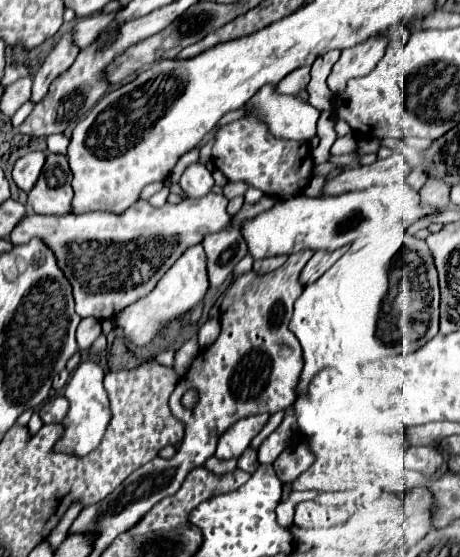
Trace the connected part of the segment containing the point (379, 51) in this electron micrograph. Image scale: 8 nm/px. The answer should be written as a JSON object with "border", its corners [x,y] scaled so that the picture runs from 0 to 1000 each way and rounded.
{"border":[[[811,65],[789,79],[776,79],[767,86],[754,86],[741,93],[741,104],[724,118],[711,154],[733,172],[754,158],[754,147],[772,136],[793,136],[802,126],[815,122],[815,115],[837,97],[841,72],[833,65]]]}

